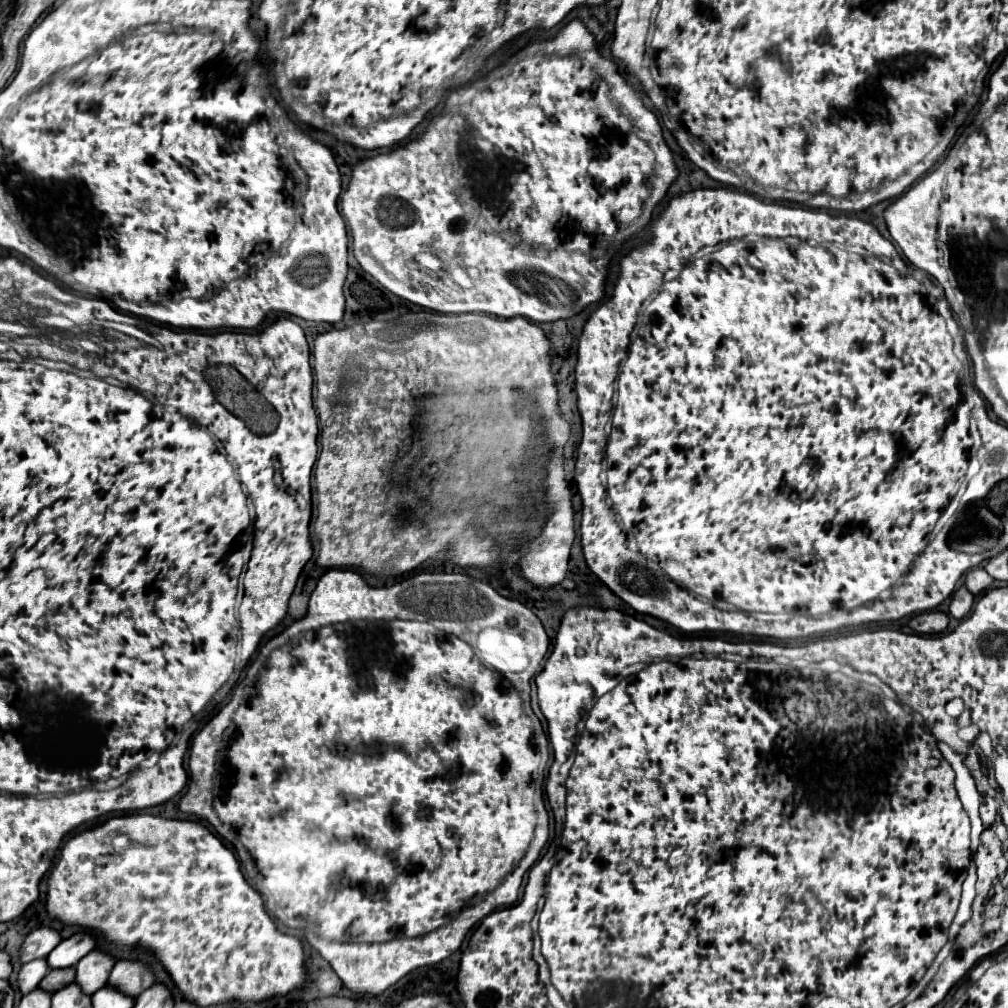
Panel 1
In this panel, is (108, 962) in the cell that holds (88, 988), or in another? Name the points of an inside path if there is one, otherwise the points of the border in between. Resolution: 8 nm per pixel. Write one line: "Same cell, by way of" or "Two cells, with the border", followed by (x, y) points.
Same cell, by way of (93, 974)

